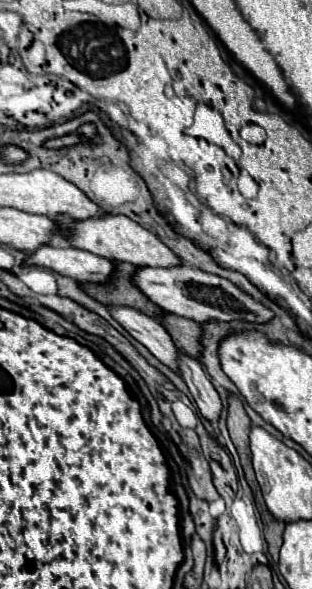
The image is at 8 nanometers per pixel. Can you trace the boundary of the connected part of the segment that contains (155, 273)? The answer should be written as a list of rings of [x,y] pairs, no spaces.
[[[183,263],[175,267],[137,267],[131,281],[145,297],[149,297],[163,311],[193,319],[197,323],[203,323],[207,319],[217,321],[245,319],[251,323],[263,323],[273,317],[273,313],[267,307],[257,303],[253,297],[245,295],[231,281],[217,275],[209,275],[207,271],[199,271],[197,267],[189,267]]]

